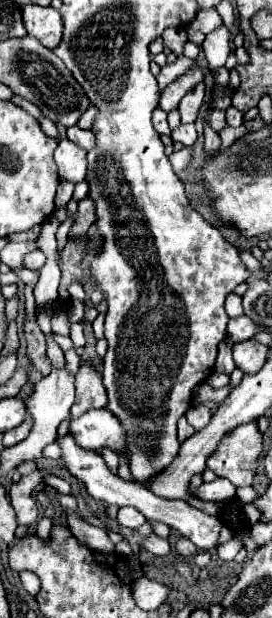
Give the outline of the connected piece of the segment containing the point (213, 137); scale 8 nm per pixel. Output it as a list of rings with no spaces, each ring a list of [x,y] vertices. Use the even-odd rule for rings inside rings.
[[[205,124],[203,134],[205,134],[205,150],[207,150],[209,154],[215,154],[215,152],[219,150],[219,146],[221,146],[219,132],[215,132],[215,130],[213,130],[209,124]]]

